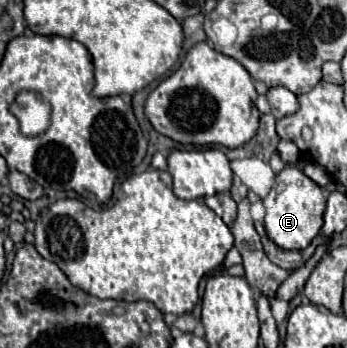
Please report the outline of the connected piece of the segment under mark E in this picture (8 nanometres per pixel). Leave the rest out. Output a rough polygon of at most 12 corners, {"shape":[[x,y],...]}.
{"shape":[[287,165],[263,199],[267,237],[305,249],[321,231],[323,189]]}

